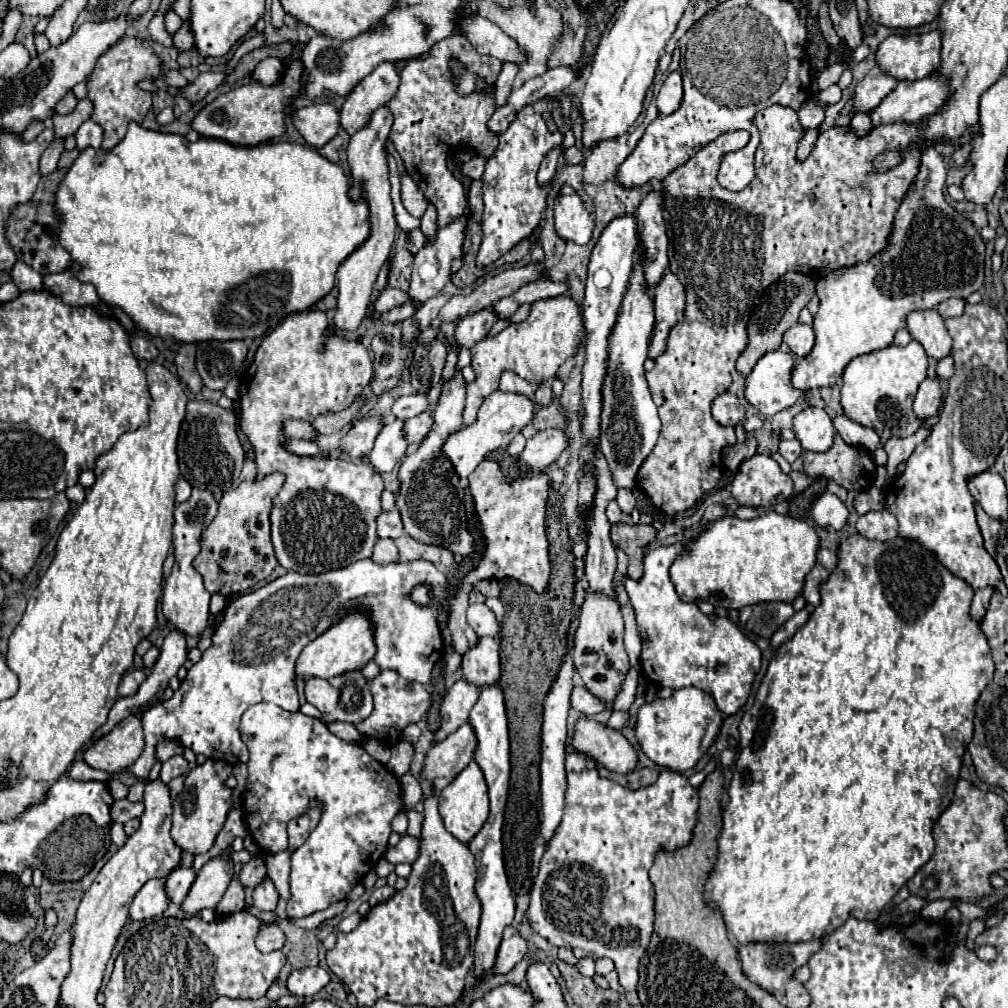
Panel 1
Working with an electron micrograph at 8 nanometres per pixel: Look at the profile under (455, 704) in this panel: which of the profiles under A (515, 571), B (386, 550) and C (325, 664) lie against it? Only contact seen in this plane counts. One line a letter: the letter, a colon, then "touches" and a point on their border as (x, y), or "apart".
A: apart
B: apart
C: apart

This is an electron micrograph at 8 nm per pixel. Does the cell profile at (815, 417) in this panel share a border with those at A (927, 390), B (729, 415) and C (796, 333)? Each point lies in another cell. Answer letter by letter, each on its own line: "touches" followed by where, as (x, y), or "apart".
A: apart
B: apart
C: apart

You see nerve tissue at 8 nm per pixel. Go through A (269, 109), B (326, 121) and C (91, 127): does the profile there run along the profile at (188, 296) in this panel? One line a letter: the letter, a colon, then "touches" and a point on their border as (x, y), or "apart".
A: touches (234, 143)
B: touches (312, 146)
C: touches (89, 146)

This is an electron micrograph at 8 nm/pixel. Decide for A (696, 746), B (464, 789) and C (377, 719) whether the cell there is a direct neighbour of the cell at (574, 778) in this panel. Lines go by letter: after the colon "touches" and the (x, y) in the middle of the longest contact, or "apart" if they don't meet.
A: touches (671, 769)
B: apart
C: apart

